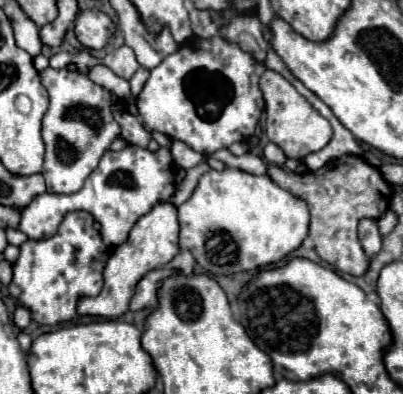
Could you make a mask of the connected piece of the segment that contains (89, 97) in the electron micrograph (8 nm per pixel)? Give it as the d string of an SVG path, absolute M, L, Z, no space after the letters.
M45 68L41 72L41 84L47 88L51 98L49 110L45 112L41 124L41 136L45 142L43 176L47 182L47 192L73 194L83 188L85 178L97 168L99 158L121 134L121 128L111 114L113 96L87 76L67 68Z

